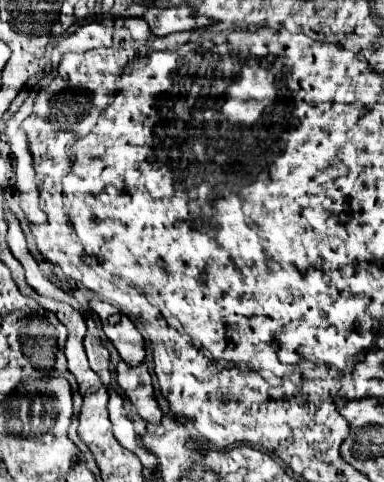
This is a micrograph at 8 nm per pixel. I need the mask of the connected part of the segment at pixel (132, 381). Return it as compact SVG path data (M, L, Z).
M119 362L117 366L117 384L121 386L123 394L131 400L133 408L137 410L137 414L151 422L151 424L159 424L163 418L163 412L155 400L153 388L151 388L151 374L147 370L147 366L139 366L139 368L131 368L125 362Z

